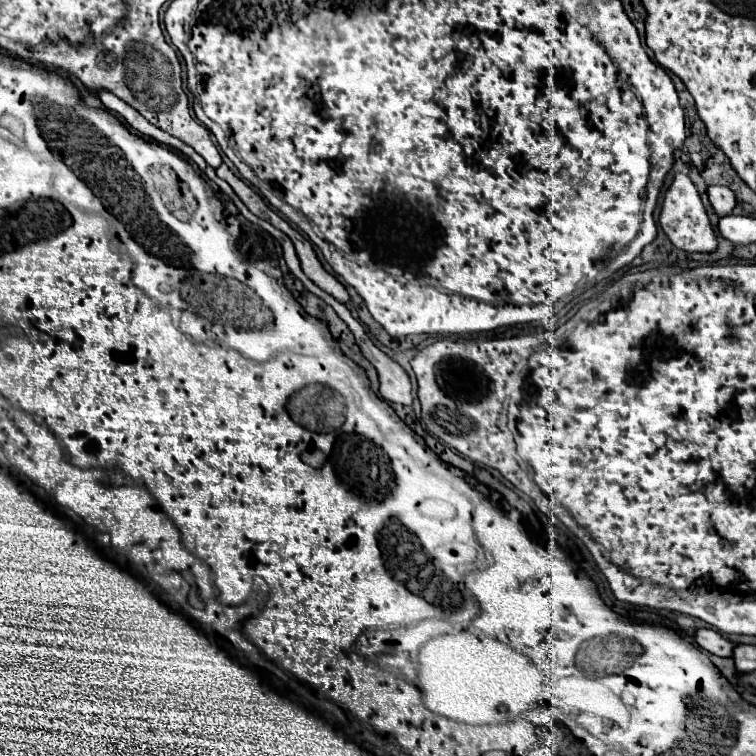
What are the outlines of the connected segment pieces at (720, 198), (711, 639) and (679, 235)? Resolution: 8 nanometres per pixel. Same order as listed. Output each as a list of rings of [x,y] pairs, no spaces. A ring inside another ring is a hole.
[[[720,185],[708,187],[708,199],[710,199],[710,205],[712,205],[712,209],[716,211],[718,217],[730,215],[734,205],[736,205],[734,193],[728,187],[720,187]]]
[[[698,629],[696,631],[696,643],[704,651],[710,651],[710,653],[714,653],[718,657],[730,657],[732,655],[732,649],[734,649],[734,643],[730,643],[728,639],[724,639],[714,629]]]
[[[680,173],[674,175],[674,183],[666,191],[666,197],[664,197],[664,203],[662,203],[660,227],[670,237],[670,241],[682,251],[710,253],[710,251],[716,249],[716,235],[714,235],[712,225],[710,225],[710,219],[704,211],[704,205],[700,201],[700,195],[698,195],[694,183],[686,175],[680,175]]]

